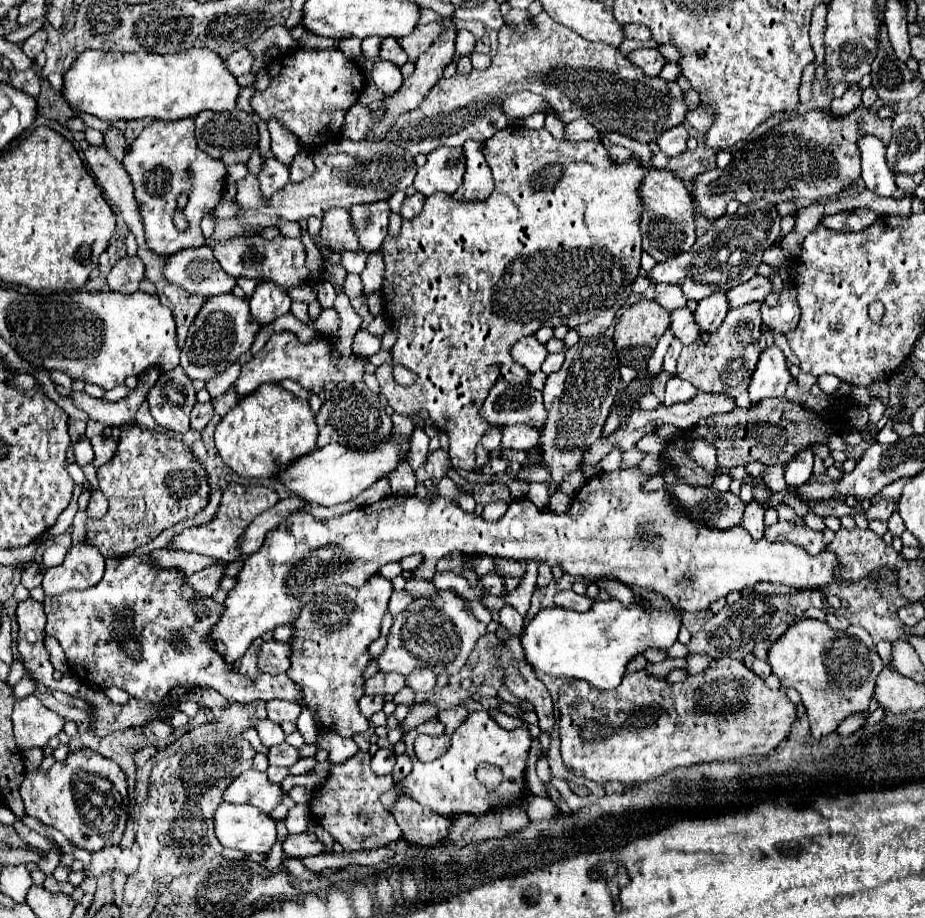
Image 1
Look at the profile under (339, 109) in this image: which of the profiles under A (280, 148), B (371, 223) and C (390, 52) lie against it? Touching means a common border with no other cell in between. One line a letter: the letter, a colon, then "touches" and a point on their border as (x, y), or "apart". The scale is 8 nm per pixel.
A: touches (287, 128)
B: apart
C: apart

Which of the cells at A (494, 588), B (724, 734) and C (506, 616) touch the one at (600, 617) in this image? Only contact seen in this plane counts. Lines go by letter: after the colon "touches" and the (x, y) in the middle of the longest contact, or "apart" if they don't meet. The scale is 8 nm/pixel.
A: apart
B: touches (595, 686)
C: touches (523, 628)

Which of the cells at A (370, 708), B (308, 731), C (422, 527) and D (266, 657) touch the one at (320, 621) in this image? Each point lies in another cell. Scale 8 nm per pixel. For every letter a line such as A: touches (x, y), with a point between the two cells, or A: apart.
A: touches (359, 708)
B: touches (312, 715)
C: touches (331, 588)
D: touches (290, 657)

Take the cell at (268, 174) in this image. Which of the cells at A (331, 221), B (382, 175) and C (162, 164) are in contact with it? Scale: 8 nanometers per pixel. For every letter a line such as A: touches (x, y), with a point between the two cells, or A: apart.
A: apart
B: touches (272, 195)
C: apart

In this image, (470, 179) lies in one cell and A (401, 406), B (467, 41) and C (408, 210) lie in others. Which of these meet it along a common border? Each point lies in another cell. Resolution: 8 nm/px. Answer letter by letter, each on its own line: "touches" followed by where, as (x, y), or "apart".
A: touches (491, 175)
B: apart
C: apart

